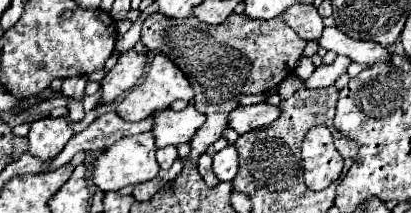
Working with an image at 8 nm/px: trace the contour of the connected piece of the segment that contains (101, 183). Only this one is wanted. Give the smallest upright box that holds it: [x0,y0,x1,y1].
[94,131,160,191]

